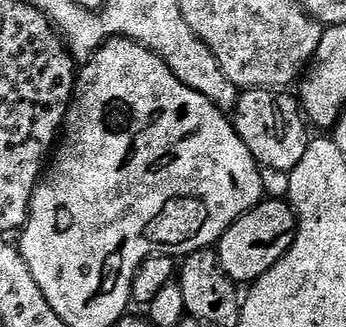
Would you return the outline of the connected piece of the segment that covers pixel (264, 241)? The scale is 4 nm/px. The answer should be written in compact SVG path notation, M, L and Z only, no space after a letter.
M262 200L220 237L220 267L233 282L251 284L261 278L271 266L278 264L278 260L282 260L282 256L290 248L290 244L294 244L295 239L296 214L291 205L284 200Z

